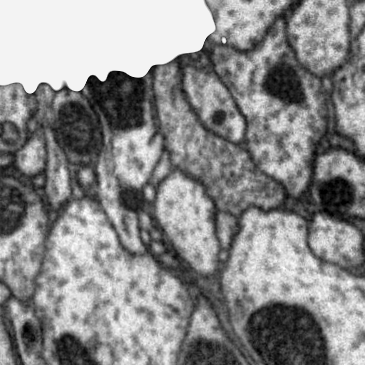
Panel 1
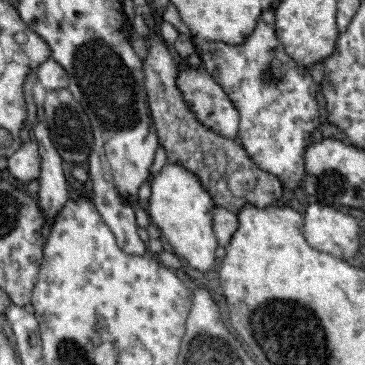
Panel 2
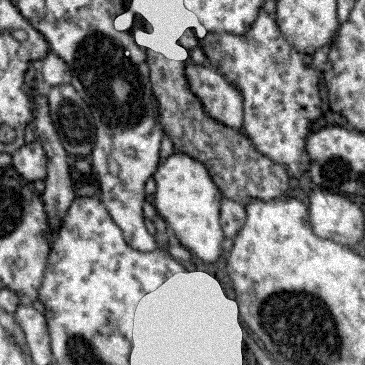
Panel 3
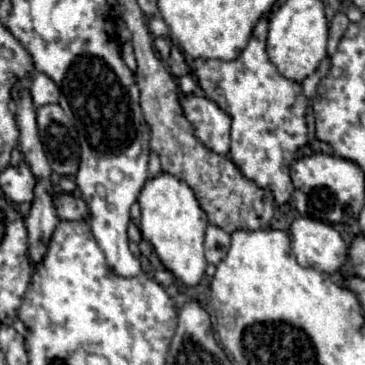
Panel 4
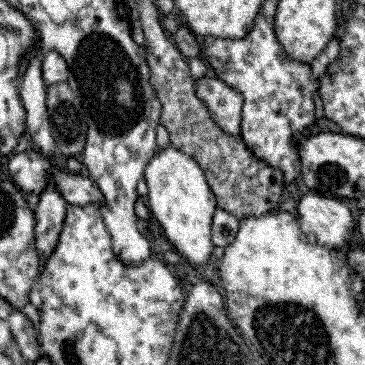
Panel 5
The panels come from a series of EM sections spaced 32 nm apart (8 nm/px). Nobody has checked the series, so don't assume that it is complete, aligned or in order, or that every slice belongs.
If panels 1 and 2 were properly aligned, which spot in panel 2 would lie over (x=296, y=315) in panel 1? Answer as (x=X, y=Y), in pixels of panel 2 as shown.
(x=296, y=308)

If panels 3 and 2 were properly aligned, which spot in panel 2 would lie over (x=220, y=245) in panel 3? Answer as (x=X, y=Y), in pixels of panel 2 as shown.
(x=213, y=253)

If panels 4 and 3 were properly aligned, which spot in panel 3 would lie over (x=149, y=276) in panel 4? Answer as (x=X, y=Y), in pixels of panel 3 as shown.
(x=167, y=252)

